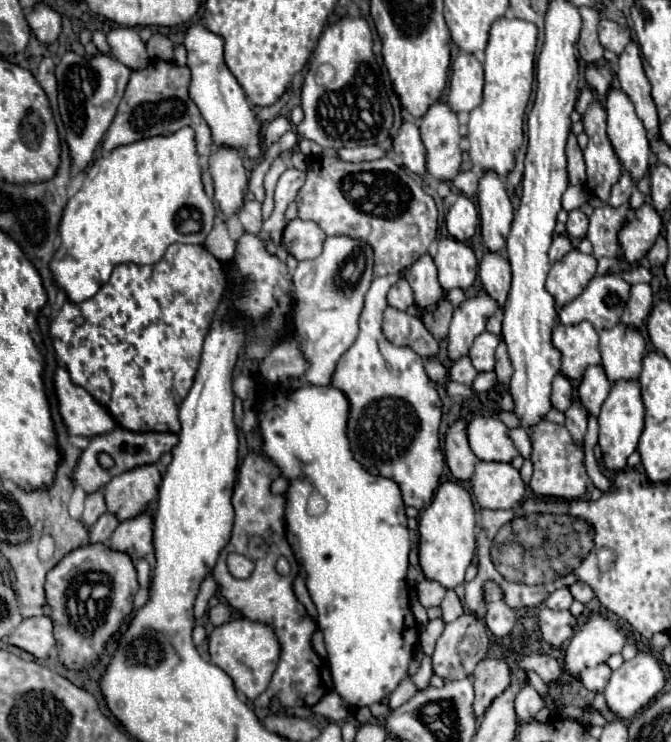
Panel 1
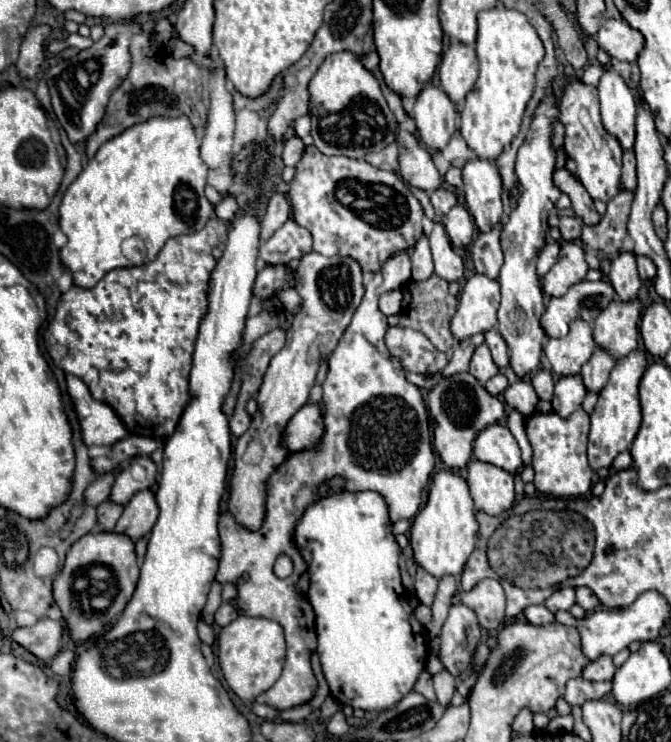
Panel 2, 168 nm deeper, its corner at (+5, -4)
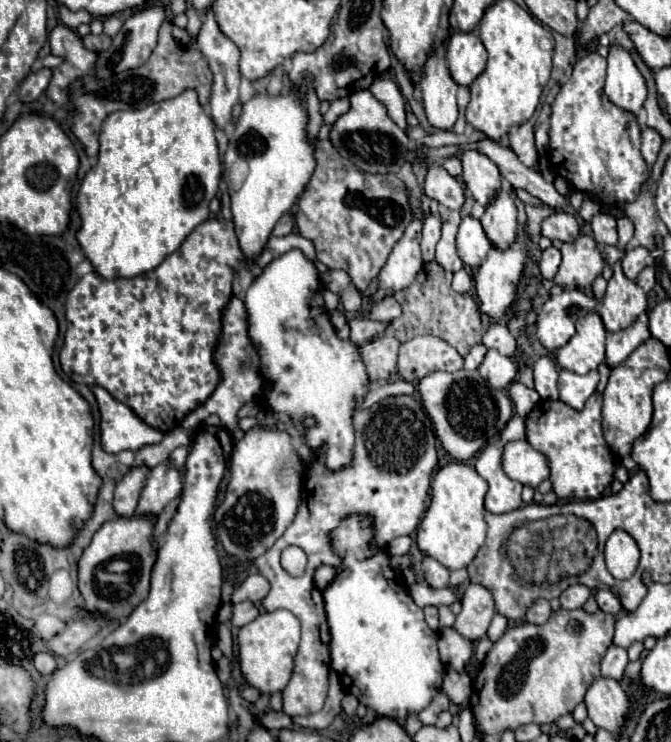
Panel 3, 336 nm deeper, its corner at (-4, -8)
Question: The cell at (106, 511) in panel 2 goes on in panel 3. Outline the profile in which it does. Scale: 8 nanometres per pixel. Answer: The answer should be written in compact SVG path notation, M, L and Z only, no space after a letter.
M132 468L114 490L114 512L122 518L134 516L136 504L140 500L140 492L146 482L146 468Z

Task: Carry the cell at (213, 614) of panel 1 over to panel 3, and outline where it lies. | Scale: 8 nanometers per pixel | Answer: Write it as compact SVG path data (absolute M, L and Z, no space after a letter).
M240 602L240 604L234 604L230 624L240 628L240 626L244 626L244 624L252 622L258 614L260 614L260 612L258 612L258 608L256 608L252 602Z

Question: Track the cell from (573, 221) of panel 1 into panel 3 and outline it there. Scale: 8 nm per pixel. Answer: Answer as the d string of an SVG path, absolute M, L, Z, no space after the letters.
M554 212L552 216L548 216L544 220L542 234L552 240L558 238L562 242L574 242L578 236L582 236L582 228L580 228L580 222L574 214Z

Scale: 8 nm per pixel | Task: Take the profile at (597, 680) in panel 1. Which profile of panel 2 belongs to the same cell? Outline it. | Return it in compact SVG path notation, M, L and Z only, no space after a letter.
M599 656L597 660L593 660L585 670L583 670L583 678L585 680L611 680L615 674L615 664L611 660L611 656Z

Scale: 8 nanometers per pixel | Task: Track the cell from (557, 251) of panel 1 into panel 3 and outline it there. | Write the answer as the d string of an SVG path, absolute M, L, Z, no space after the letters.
M546 248L540 256L540 272L544 278L552 280L560 268L560 260L562 260L562 254L558 248Z

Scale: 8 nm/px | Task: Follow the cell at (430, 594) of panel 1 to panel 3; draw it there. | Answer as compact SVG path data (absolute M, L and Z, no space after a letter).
M426 556L424 562L422 562L422 572L424 572L424 578L426 582L432 586L432 588L446 588L448 586L448 576L450 576L450 570L446 570L440 562L436 562L434 558Z

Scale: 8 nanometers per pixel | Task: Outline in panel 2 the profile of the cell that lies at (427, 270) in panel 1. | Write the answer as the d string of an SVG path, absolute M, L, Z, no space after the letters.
M425 234L415 242L415 246L411 250L411 260L413 260L413 280L415 282L421 282L433 274L429 238Z

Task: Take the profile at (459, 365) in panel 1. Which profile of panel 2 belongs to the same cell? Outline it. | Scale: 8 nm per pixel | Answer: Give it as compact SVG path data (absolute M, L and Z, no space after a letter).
M475 334L475 336L469 336L465 340L461 340L457 346L455 346L455 352L451 356L451 362L449 366L443 370L443 376L449 376L449 374L455 374L455 372L467 372L469 368L469 362L471 362L471 356L475 352L475 348L479 344L483 344L483 334Z

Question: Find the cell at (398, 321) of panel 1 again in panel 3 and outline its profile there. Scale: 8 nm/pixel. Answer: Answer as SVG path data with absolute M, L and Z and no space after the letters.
M418 336L400 344L398 376L412 384L418 384L426 374L432 374L434 370L462 370L462 364L462 356L436 336Z

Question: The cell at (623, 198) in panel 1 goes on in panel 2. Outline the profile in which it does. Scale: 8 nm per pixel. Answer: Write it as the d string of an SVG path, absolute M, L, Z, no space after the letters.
M625 150L623 152L623 176L621 176L621 184L625 190L633 190L637 186L637 174L635 174L635 152L633 150Z

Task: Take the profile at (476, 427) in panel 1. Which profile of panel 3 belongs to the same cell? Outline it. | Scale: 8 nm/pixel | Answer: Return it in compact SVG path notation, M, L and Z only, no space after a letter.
M526 440L506 442L502 450L502 468L508 478L532 488L536 488L550 474L546 456L534 450Z

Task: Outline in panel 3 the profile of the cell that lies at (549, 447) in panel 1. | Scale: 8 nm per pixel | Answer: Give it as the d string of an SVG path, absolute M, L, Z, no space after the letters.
M594 392L582 410L572 410L560 400L556 400L556 402L554 400L540 400L538 406L534 406L534 410L526 418L526 440L538 452L546 454L546 458L550 462L552 490L562 500L594 500L594 498L600 498L612 482L612 474L616 468L616 464L614 464L616 456L608 450L608 446L604 442L602 426L600 426L602 424L600 408L602 408L602 396L598 392Z

